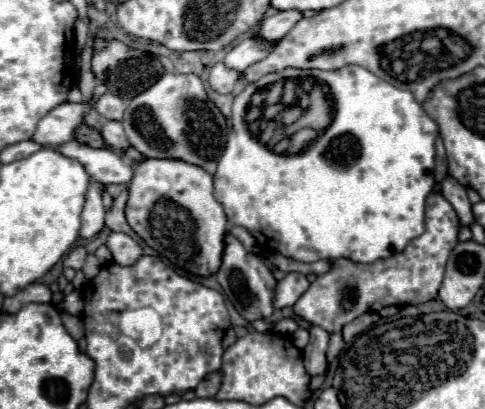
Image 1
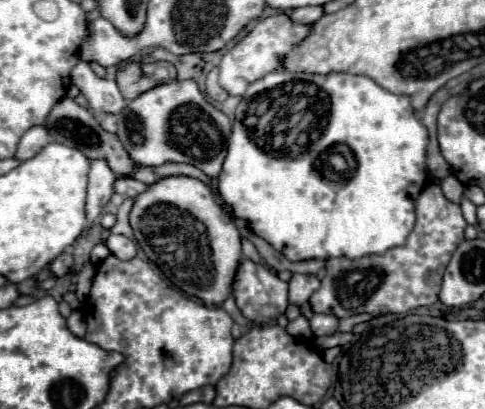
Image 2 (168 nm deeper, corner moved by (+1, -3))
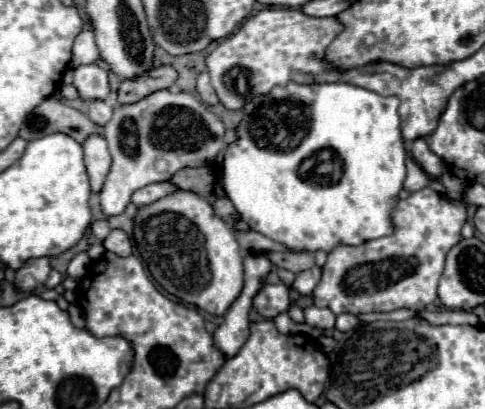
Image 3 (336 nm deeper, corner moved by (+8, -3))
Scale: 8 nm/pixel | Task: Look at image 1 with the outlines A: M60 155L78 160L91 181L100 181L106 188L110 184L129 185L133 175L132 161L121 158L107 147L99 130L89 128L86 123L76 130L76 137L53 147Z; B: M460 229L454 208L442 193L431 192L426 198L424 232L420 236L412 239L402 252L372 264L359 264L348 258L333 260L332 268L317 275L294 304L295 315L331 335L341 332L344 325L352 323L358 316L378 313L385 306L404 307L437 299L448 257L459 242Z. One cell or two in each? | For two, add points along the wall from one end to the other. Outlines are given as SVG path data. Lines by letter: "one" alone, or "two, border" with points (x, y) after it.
A: two, border (75, 139), (93, 147), (106, 147)
B: one

